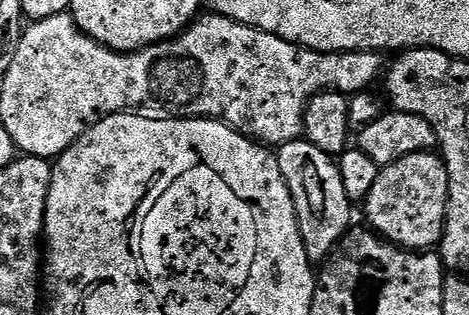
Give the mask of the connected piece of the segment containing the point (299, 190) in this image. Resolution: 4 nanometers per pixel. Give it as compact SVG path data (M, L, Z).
M305 139L277 146L276 156L294 200L300 235L306 244L306 254L311 262L325 262L335 252L336 246L352 225L352 203L344 191L344 179L340 179L337 160Z

